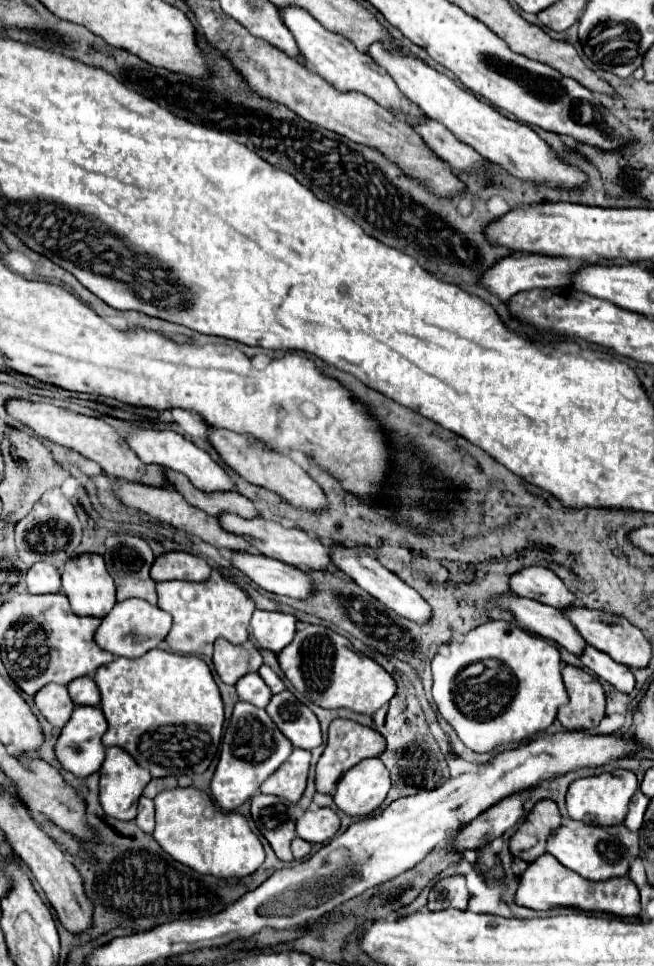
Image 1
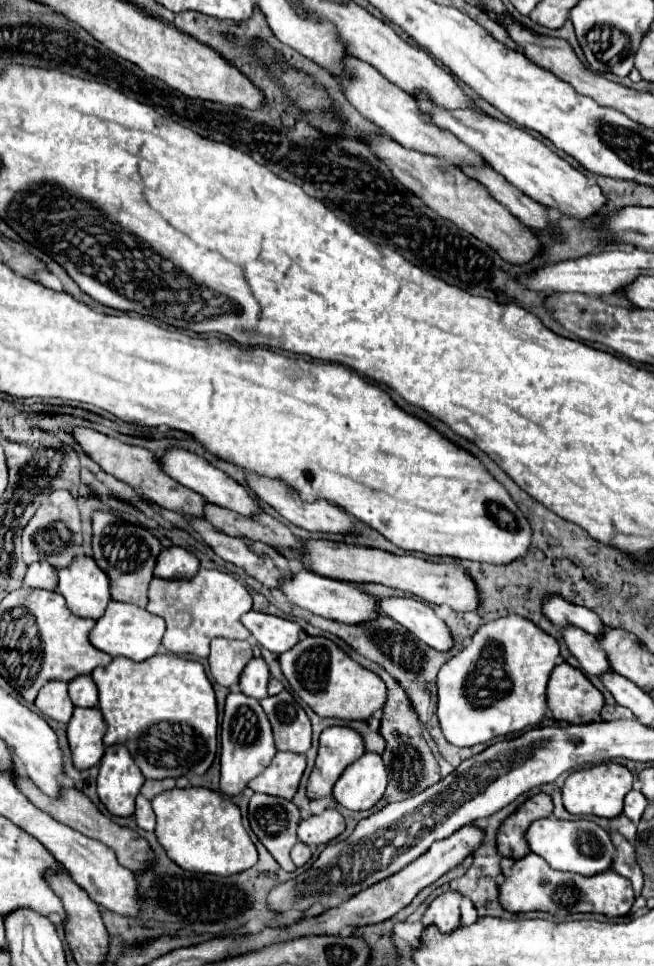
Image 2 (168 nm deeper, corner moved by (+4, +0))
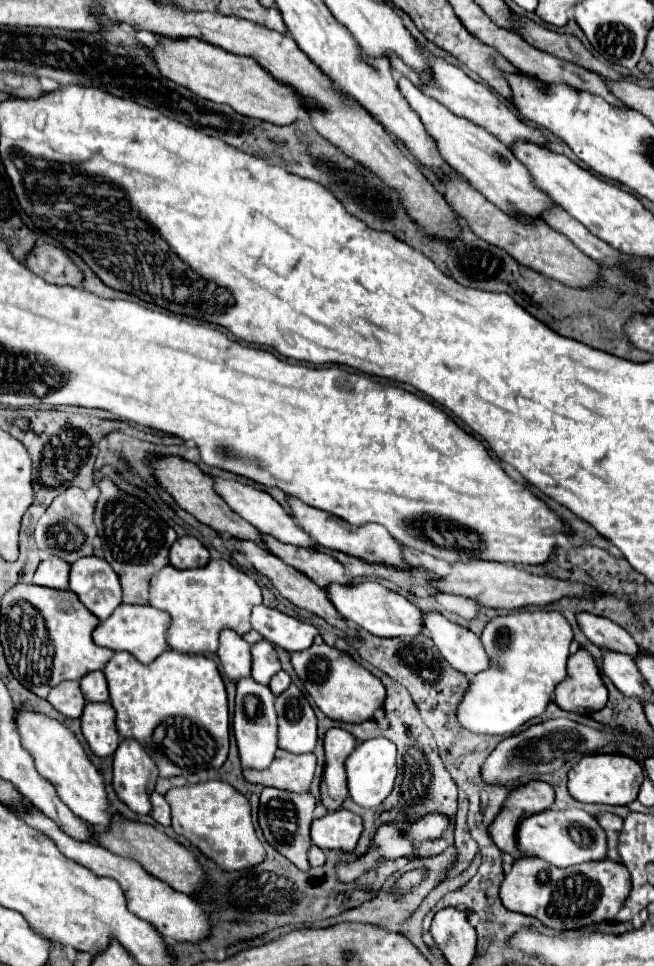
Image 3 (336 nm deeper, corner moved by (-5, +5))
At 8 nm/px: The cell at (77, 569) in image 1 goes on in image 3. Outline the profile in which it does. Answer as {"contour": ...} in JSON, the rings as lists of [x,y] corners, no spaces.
{"contour":[[[87,556],[73,562],[69,588],[99,620],[111,616],[111,612],[121,604],[119,578],[105,558]]]}

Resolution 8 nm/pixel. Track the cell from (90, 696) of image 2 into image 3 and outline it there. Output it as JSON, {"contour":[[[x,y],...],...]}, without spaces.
{"contour":[[[89,672],[79,682],[81,682],[81,690],[83,690],[83,696],[87,702],[109,702],[107,680],[105,680],[103,672]]]}

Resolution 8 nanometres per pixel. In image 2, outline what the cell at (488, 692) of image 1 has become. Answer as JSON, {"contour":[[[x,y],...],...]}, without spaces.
{"contour":[[[520,615],[482,625],[470,645],[438,673],[438,719],[444,737],[452,745],[472,747],[538,727],[548,711],[546,685],[558,655],[558,641]]]}

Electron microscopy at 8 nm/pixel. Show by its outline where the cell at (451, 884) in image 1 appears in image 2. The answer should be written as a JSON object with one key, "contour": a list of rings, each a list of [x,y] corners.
{"contour":[[[456,891],[442,893],[430,903],[428,911],[422,917],[422,925],[436,925],[436,929],[440,929],[442,933],[450,933],[460,925],[460,901],[462,895]]]}

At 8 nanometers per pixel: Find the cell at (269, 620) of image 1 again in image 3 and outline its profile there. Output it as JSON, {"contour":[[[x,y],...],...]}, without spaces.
{"contour":[[[255,606],[251,612],[251,628],[257,630],[265,640],[271,644],[291,652],[305,650],[313,644],[313,638],[319,634],[319,630],[311,624],[299,622],[275,608],[267,606]]]}

